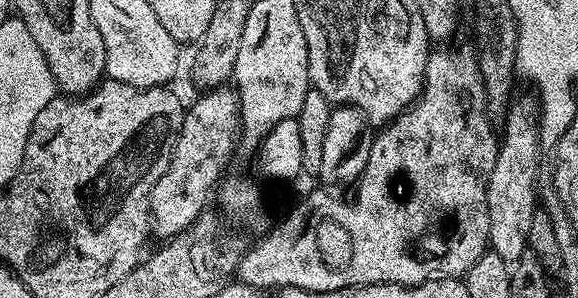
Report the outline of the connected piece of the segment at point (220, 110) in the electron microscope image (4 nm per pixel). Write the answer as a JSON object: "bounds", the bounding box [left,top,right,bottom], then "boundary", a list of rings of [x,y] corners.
{"bounds":[150,88,242,240],"boundary":[[[210,88],[205,92],[199,93],[195,102],[191,104],[190,108],[185,111],[184,121],[182,123],[182,131],[180,132],[180,136],[174,145],[174,155],[172,156],[172,160],[168,164],[168,168],[164,172],[164,176],[160,176],[160,180],[156,180],[156,188],[152,188],[152,192],[150,193],[150,216],[152,219],[152,230],[155,235],[159,234],[159,239],[165,240],[168,238],[174,238],[180,232],[184,232],[194,221],[196,221],[196,219],[198,219],[199,214],[203,213],[203,211],[207,209],[206,197],[209,196],[210,189],[217,184],[218,177],[220,177],[222,174],[222,169],[224,169],[225,166],[230,162],[230,153],[232,153],[234,150],[234,142],[236,146],[236,143],[240,138],[241,124],[242,116],[238,108],[238,96],[237,93],[230,88]]]}

